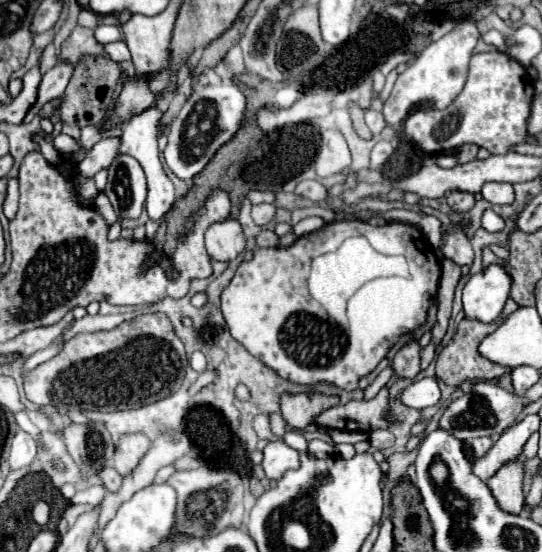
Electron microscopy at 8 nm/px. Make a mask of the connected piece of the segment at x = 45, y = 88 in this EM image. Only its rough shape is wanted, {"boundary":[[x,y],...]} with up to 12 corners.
{"boundary":[[58,63],[40,81],[36,105],[24,123],[52,99],[58,99],[72,75],[70,63]]}

